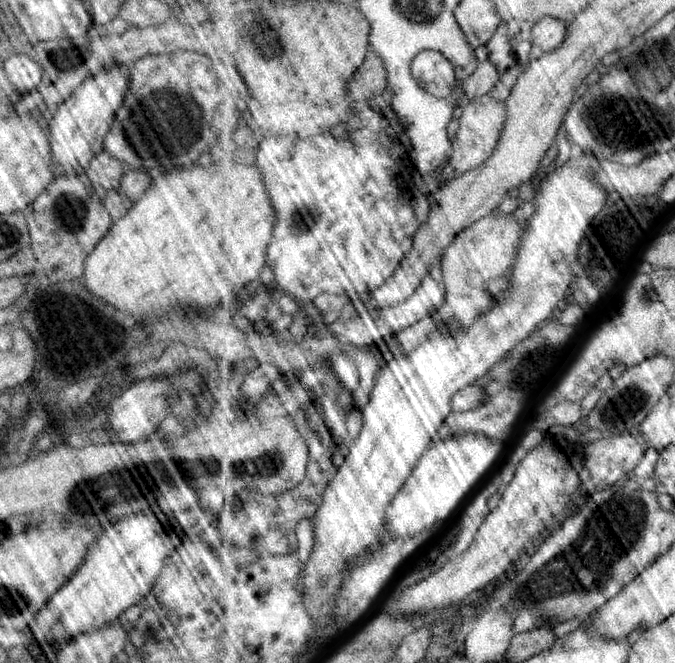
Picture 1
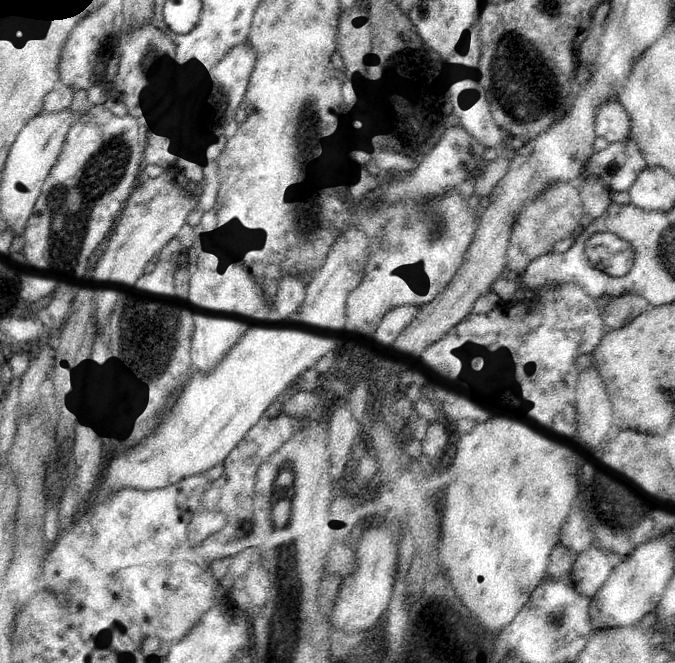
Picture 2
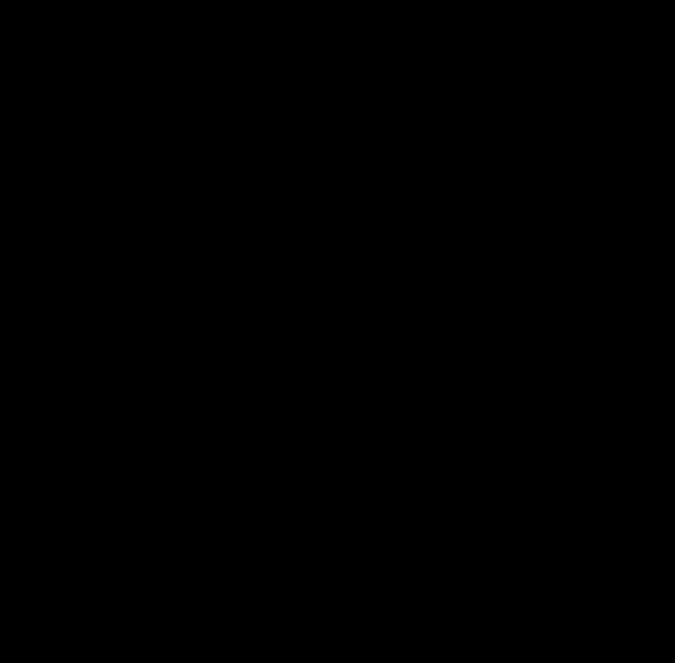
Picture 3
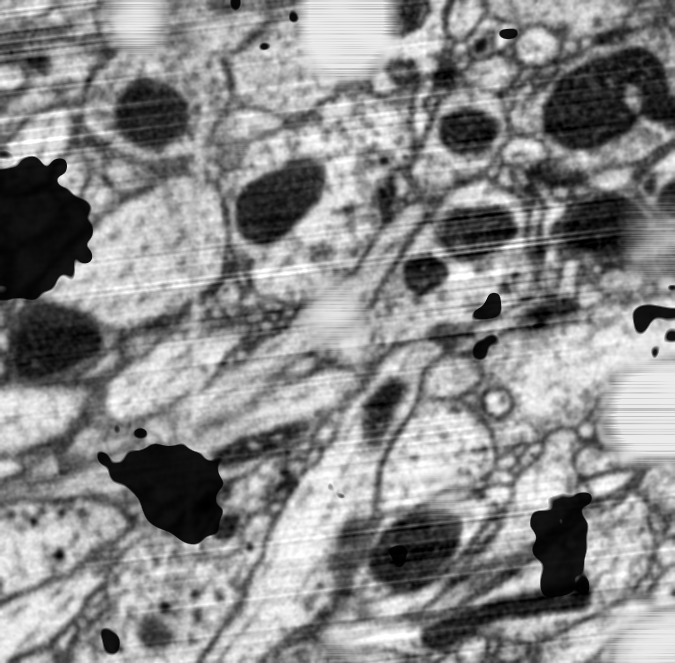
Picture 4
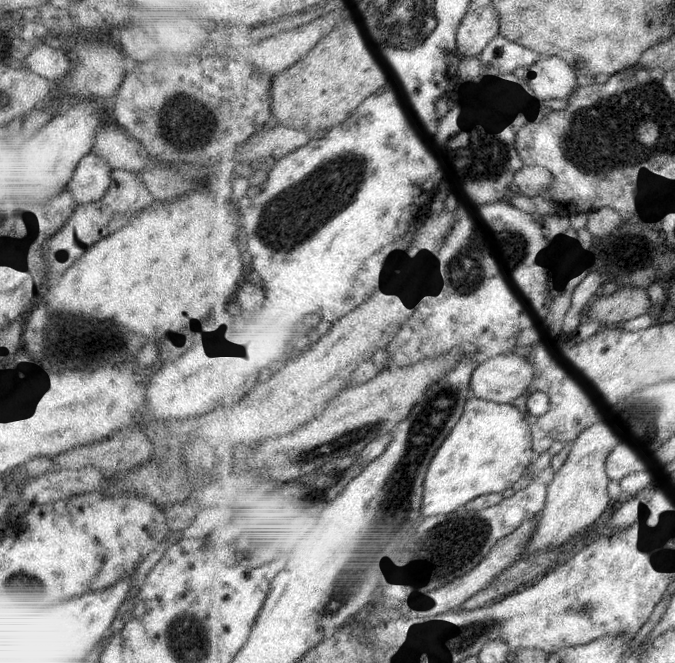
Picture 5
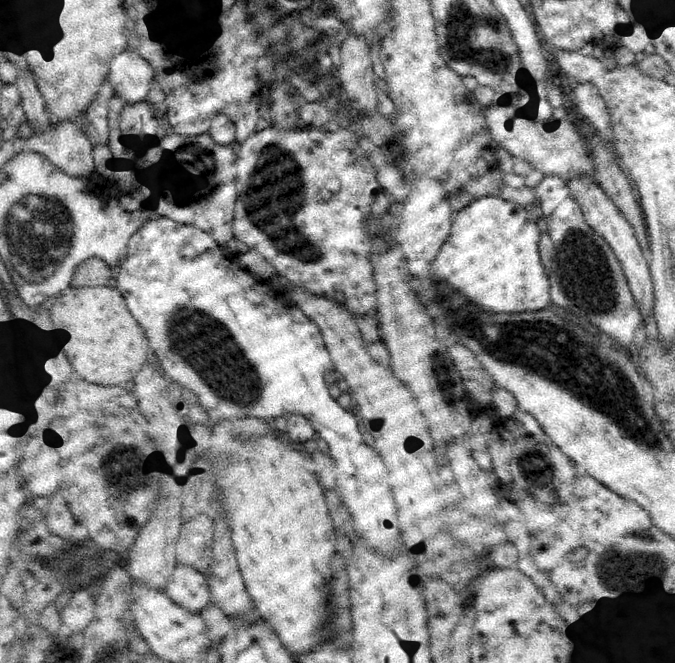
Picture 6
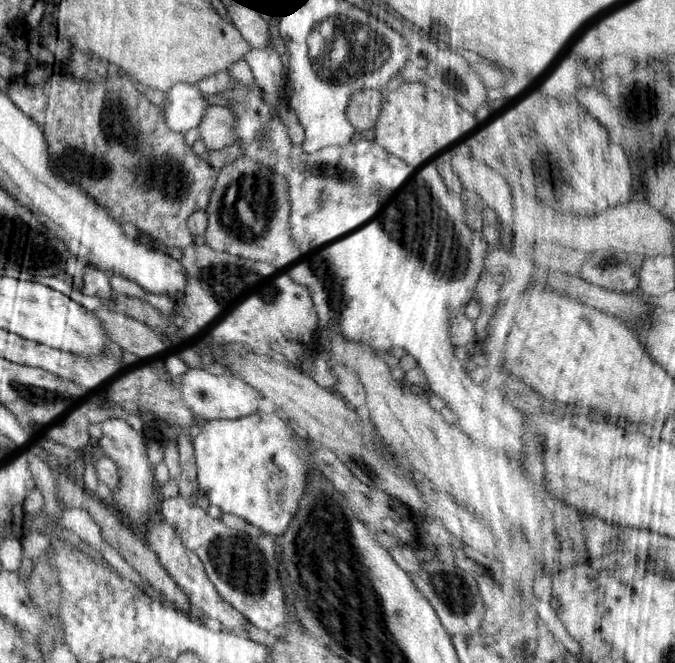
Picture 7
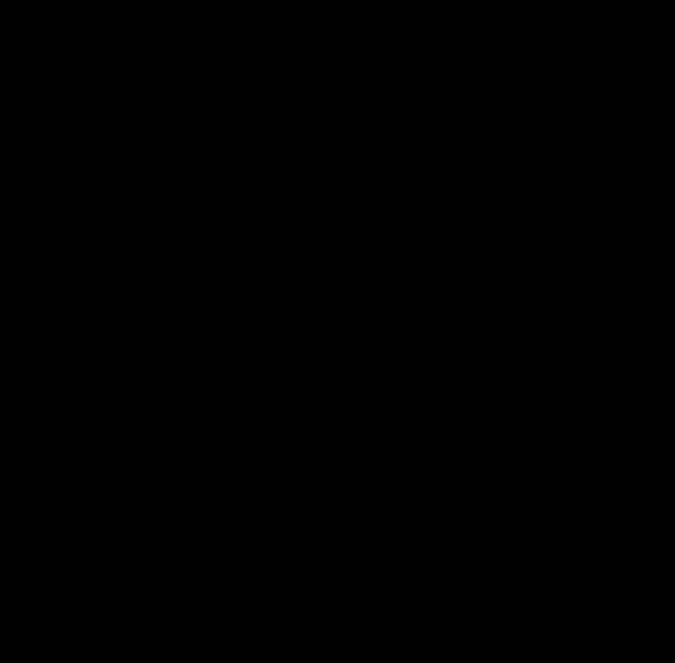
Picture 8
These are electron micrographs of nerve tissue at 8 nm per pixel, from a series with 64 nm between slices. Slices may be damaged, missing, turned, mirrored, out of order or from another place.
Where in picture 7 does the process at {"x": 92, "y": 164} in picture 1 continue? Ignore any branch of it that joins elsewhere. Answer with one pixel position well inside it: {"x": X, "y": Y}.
{"x": 658, "y": 278}

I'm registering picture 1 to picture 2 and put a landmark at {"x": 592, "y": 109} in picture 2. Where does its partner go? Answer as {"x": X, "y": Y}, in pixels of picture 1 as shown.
{"x": 570, "y": 54}

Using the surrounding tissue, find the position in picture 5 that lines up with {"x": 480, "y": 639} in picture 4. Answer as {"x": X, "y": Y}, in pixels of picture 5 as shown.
{"x": 498, "y": 647}

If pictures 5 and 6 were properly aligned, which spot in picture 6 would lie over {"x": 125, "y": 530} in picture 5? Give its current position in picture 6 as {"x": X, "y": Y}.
{"x": 509, "y": 615}

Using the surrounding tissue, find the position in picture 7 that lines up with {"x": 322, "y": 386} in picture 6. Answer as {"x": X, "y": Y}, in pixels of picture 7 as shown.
{"x": 412, "y": 347}

